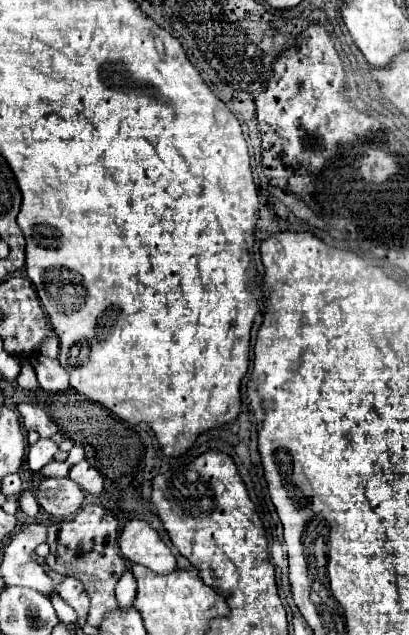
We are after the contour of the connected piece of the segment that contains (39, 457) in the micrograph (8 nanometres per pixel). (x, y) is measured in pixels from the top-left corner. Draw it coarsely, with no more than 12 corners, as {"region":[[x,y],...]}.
{"region":[[39,438],[27,448],[27,462],[39,472],[59,446],[53,440]]}

